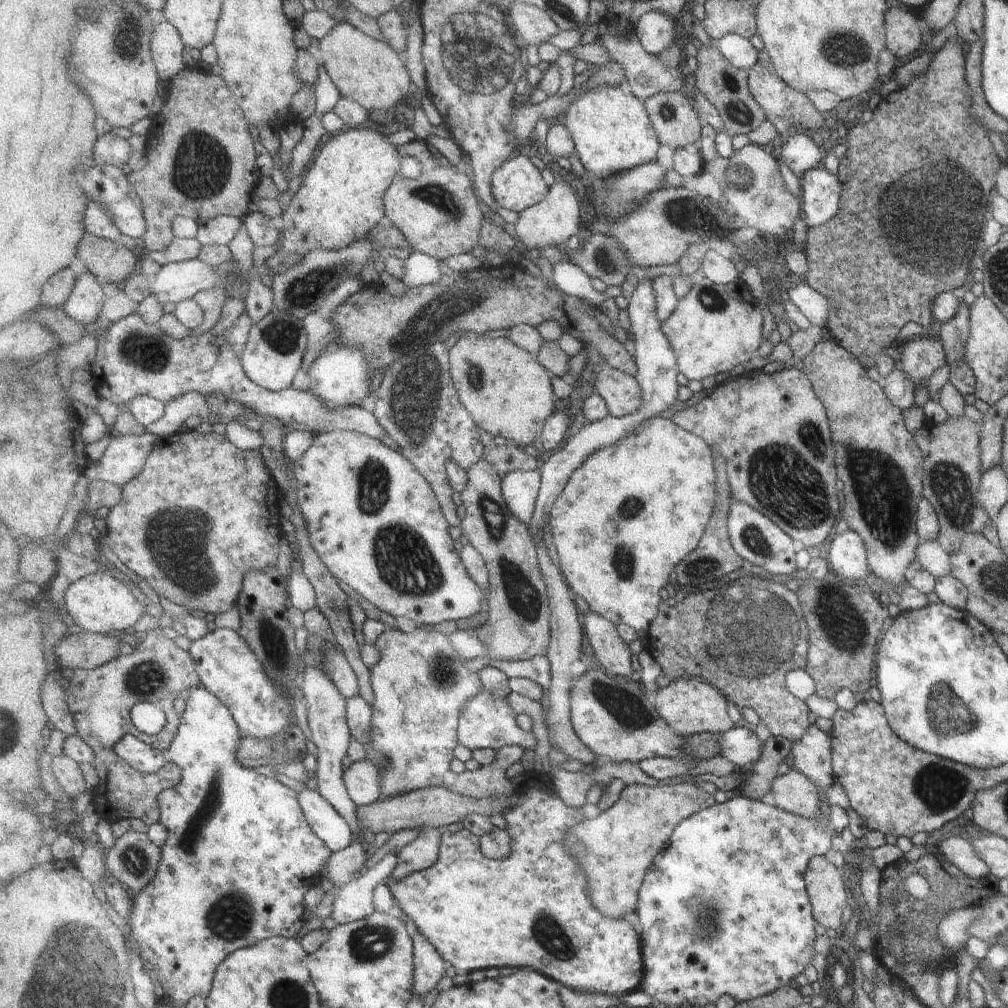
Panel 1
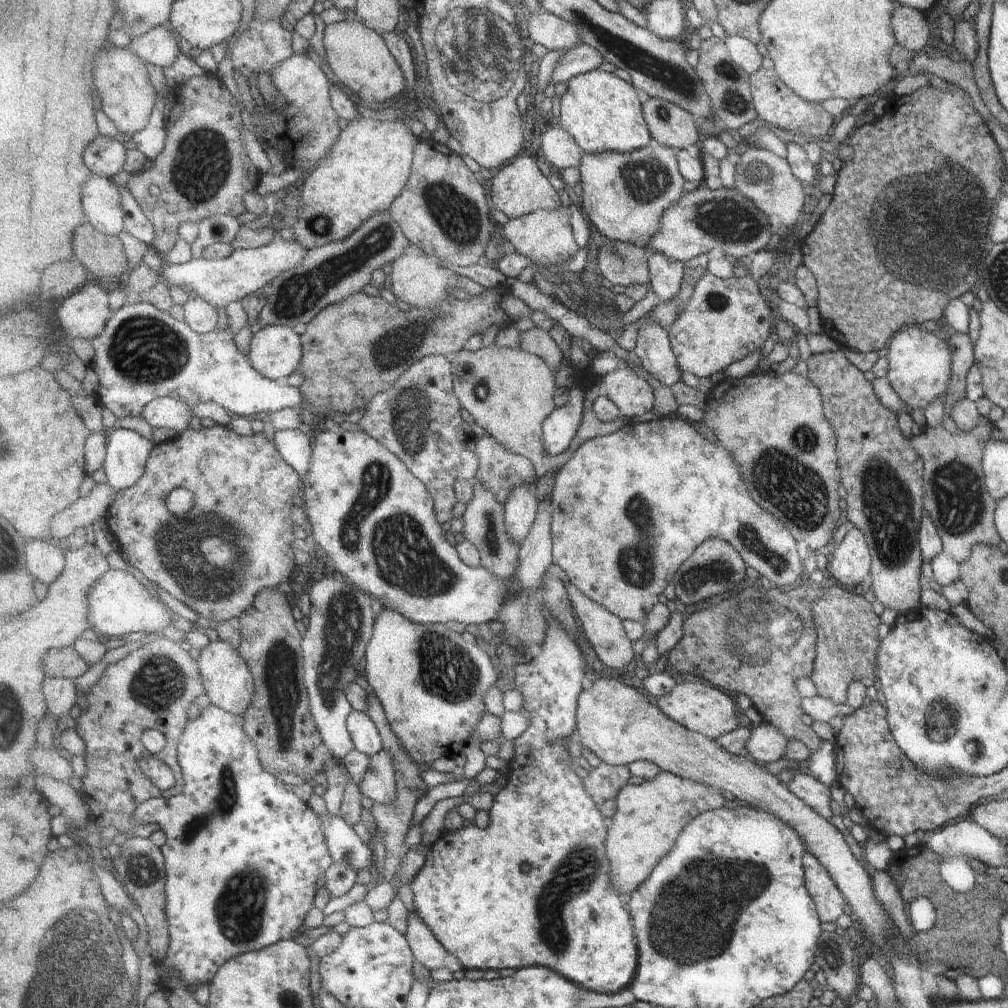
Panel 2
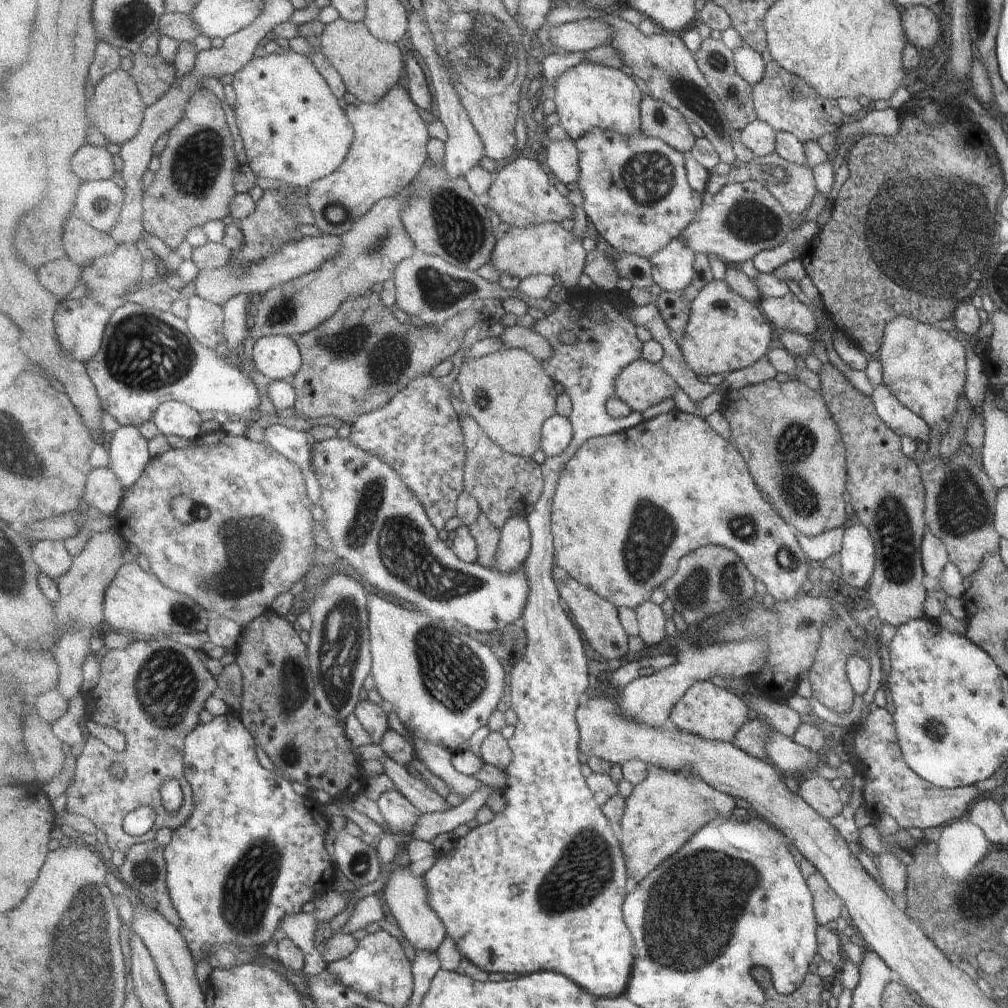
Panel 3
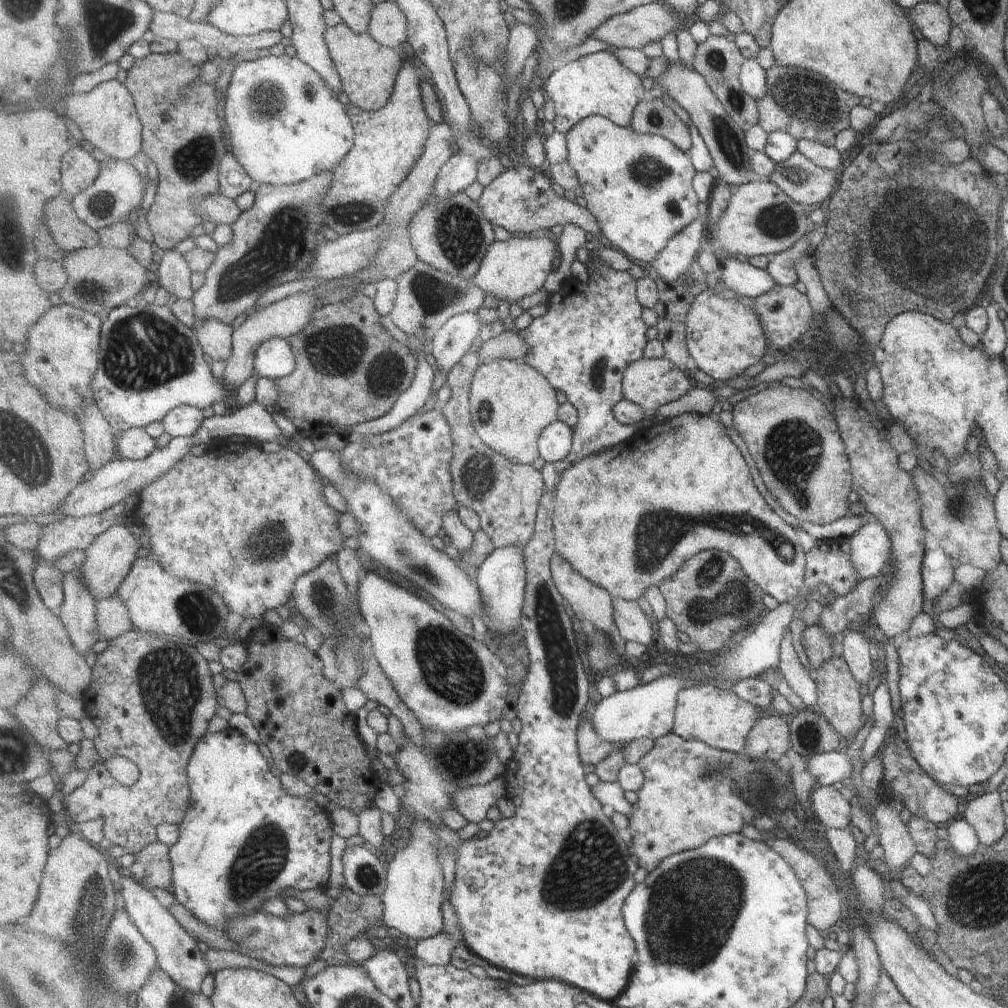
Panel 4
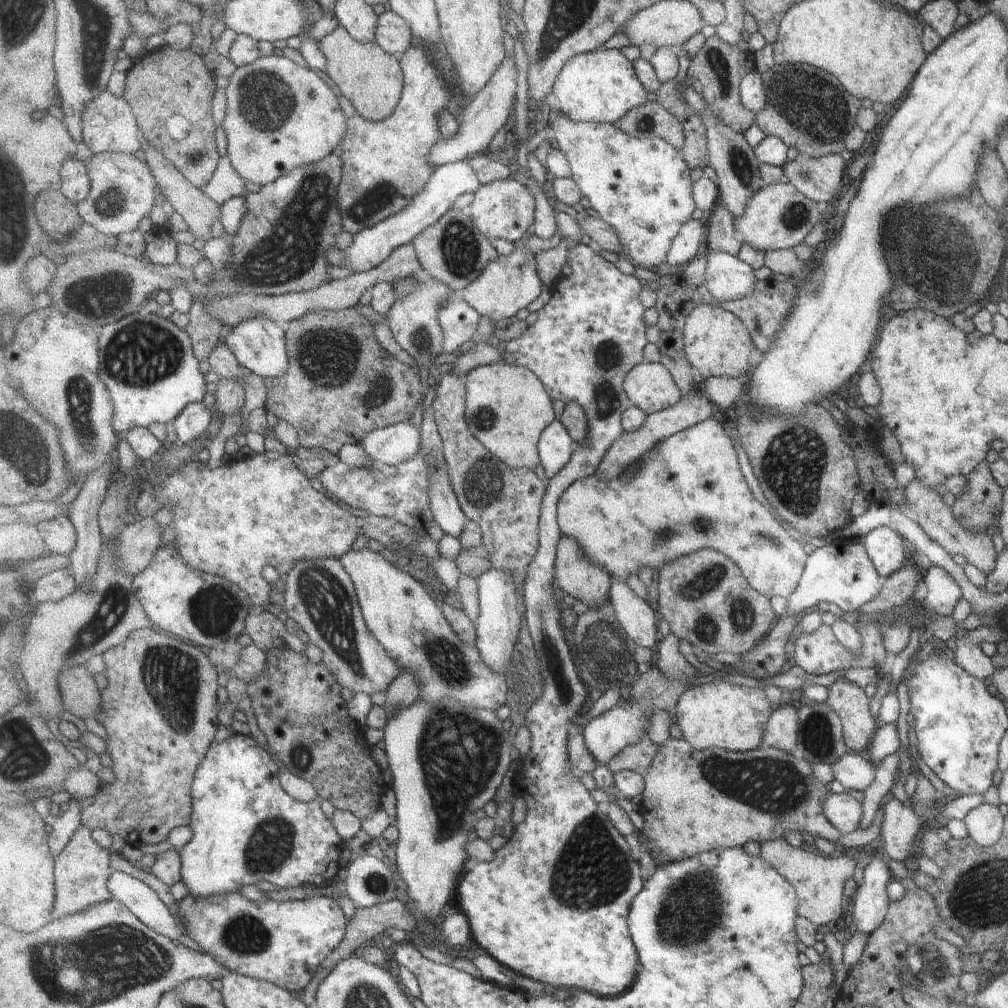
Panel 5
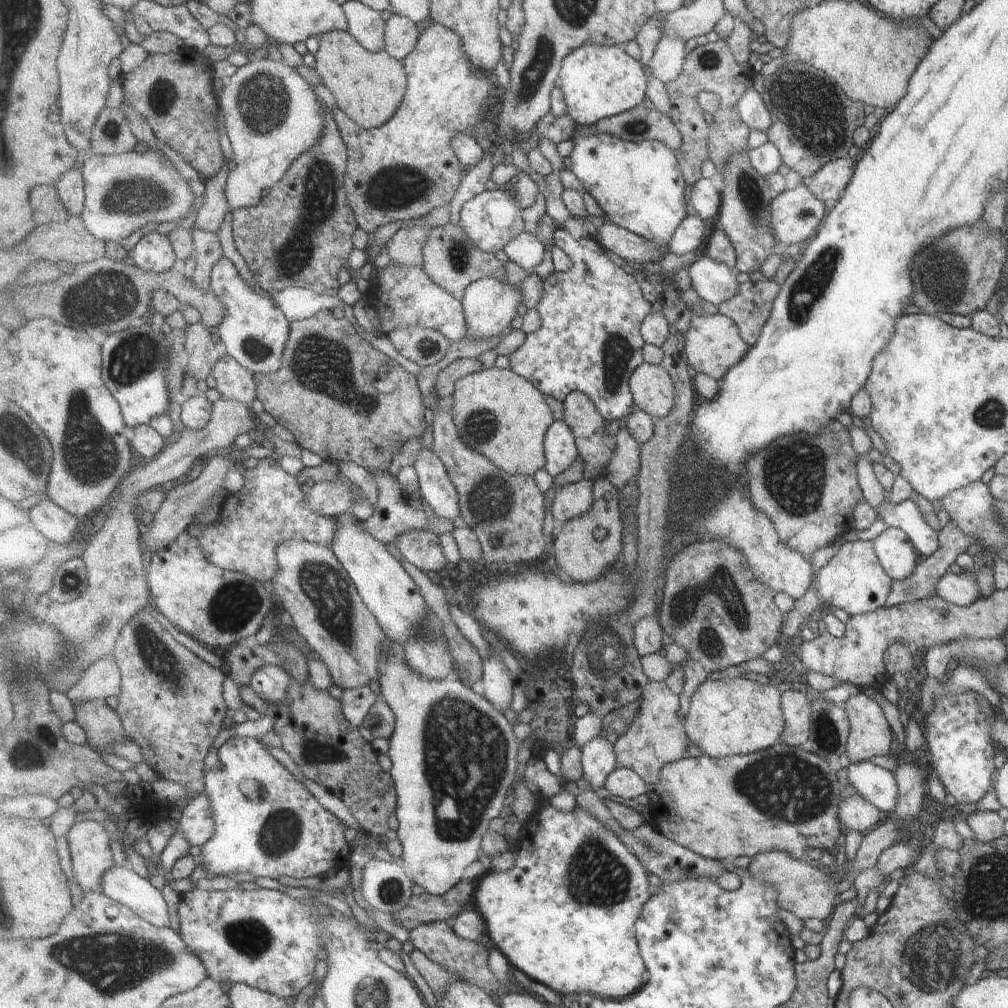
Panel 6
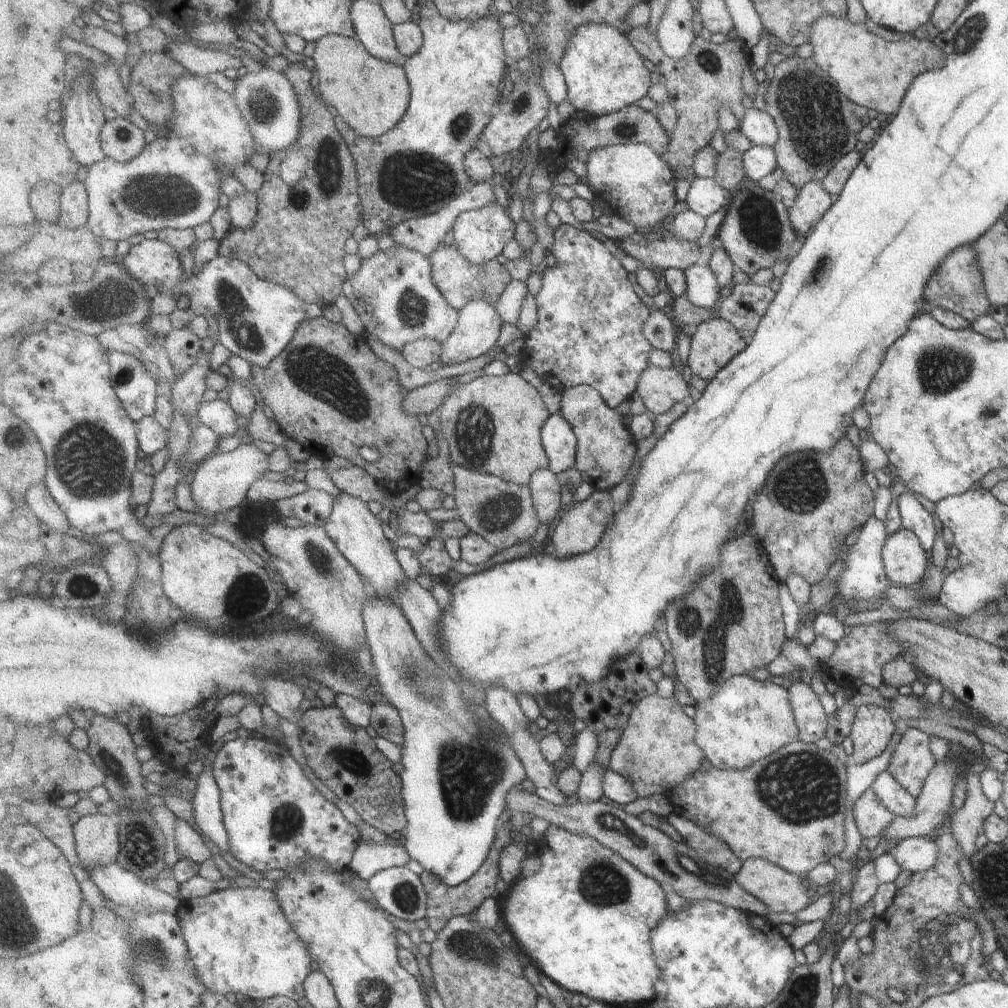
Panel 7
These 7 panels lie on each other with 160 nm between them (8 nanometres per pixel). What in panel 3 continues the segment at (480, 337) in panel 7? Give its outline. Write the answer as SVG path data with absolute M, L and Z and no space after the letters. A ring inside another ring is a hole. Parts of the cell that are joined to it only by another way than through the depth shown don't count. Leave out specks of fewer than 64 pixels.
M541 222L525 228L509 227L503 236L498 236L491 262L500 276L511 274L522 280L539 274L558 276L562 286L568 290L578 286L579 278L584 274L587 256L583 240L575 238L572 231L565 230L561 223Z

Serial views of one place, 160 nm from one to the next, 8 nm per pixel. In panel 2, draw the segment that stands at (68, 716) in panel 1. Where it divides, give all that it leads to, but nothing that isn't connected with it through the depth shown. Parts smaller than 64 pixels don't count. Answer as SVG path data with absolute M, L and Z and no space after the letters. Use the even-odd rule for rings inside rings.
M47 677L44 679L43 692L49 710L53 711L59 718L67 718L69 710L77 702L77 686L72 679Z

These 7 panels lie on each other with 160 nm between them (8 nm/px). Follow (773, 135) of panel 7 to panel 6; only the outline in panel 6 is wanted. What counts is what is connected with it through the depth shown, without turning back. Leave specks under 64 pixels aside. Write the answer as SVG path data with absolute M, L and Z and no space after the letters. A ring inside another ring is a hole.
M749 86L746 96L739 103L742 122L751 130L767 132L772 128L771 112L759 92Z

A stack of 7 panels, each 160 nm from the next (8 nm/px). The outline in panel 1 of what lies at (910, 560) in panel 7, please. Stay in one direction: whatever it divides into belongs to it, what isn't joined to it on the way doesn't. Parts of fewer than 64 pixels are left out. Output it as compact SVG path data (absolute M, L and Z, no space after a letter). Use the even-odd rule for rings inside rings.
M849 528L829 542L827 558L832 568L831 572L847 580L862 579L870 572L863 541Z

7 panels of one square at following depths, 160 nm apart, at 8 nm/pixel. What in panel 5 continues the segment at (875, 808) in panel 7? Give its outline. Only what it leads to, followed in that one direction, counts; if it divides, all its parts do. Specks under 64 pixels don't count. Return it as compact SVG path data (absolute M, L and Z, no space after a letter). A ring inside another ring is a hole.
M829 792L823 798L822 811L827 822L830 822L842 836L858 829L862 817L860 803L846 792L841 794Z

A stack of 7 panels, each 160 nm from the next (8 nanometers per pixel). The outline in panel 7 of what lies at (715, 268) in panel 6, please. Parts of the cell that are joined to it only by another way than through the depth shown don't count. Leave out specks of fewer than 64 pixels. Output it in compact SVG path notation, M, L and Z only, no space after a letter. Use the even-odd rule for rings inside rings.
M709 265L691 266L685 271L687 299L696 307L715 308L721 300L723 288Z

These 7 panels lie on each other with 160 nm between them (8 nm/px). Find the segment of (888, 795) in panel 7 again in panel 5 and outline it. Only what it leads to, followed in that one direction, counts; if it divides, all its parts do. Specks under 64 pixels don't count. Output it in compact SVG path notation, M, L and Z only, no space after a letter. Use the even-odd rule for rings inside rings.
M854 752L841 754L833 764L833 780L837 780L843 789L853 789L862 792L873 782L873 776L878 774L877 768L870 766L868 760L864 760Z

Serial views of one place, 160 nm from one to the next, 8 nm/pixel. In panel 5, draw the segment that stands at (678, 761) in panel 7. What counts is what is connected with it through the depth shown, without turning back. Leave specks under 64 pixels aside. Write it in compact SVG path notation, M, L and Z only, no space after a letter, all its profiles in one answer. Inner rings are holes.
M649 735L635 746L627 746L620 754L617 754L609 764L607 769L614 775L625 770L631 770L645 777L647 770L653 765L653 760L661 745L651 742Z

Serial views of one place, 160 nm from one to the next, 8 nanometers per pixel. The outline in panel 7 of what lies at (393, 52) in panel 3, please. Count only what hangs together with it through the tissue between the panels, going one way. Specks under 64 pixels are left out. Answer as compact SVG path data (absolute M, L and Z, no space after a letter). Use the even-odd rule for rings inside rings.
M331 34L315 42L315 52L312 56L318 73L318 91L336 114L347 124L366 138L378 138L393 130L399 120L407 113L410 106L411 86L403 67L389 63L367 51L367 48L357 39Z

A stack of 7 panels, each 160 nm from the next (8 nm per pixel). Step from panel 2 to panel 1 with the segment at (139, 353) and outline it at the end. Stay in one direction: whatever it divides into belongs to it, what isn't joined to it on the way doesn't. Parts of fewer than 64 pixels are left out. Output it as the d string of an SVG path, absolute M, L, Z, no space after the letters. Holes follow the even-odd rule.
M234 296L224 304L222 317L214 329L203 334L192 332L187 338L177 340L170 334L167 334L158 324L148 323L139 313L131 313L125 318L112 324L97 340L97 348L94 356L94 362L91 364L92 373L95 381L100 385L98 391L102 398L106 398L120 411L128 410L130 402L134 398L147 395L164 403L181 398L189 391L195 391L202 395L214 395L221 393L233 402L238 402L243 406L253 410L260 418L273 418L282 425L286 426L290 422L302 422L312 430L321 430L329 433L330 431L346 430L355 431L370 435L373 438L383 438L388 432L379 424L377 417L368 407L359 407L349 405L348 407L330 408L316 394L309 391L300 391L298 388L289 387L282 391L274 391L256 383L243 368L240 348L231 344L225 336L231 335L237 320L241 314L245 313L243 299Z

